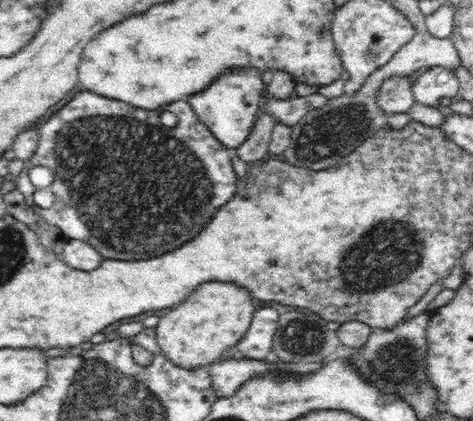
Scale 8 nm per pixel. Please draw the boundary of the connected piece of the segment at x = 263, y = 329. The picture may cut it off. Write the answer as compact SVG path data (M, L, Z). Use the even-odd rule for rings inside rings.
M266 305L254 311L244 339L236 346L237 356L246 359L265 359L267 353L272 350L278 320L280 320L280 314L273 307Z

